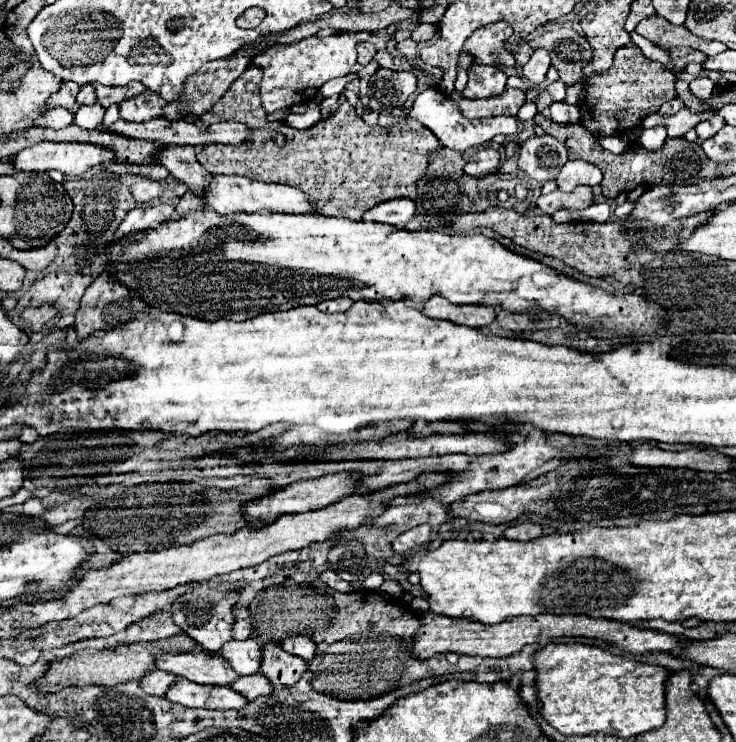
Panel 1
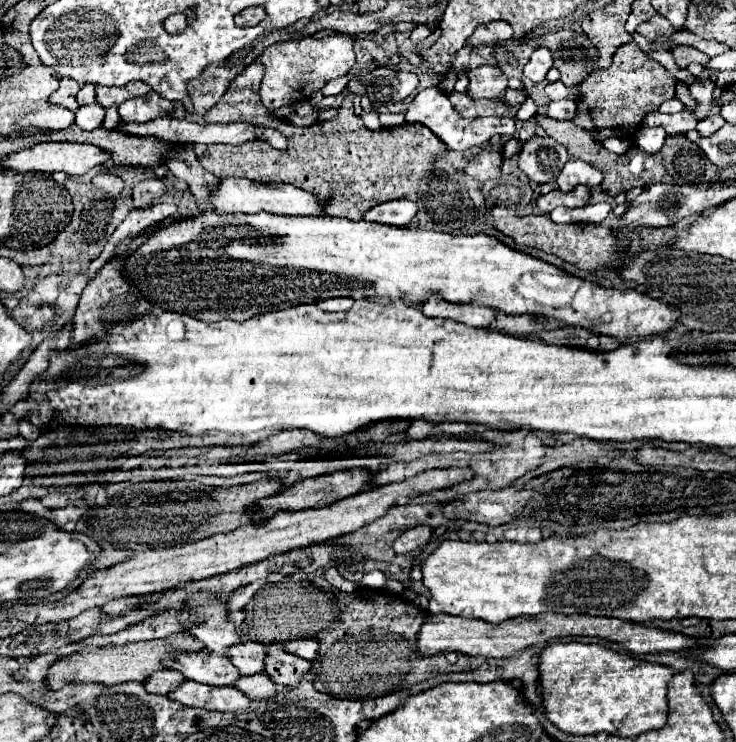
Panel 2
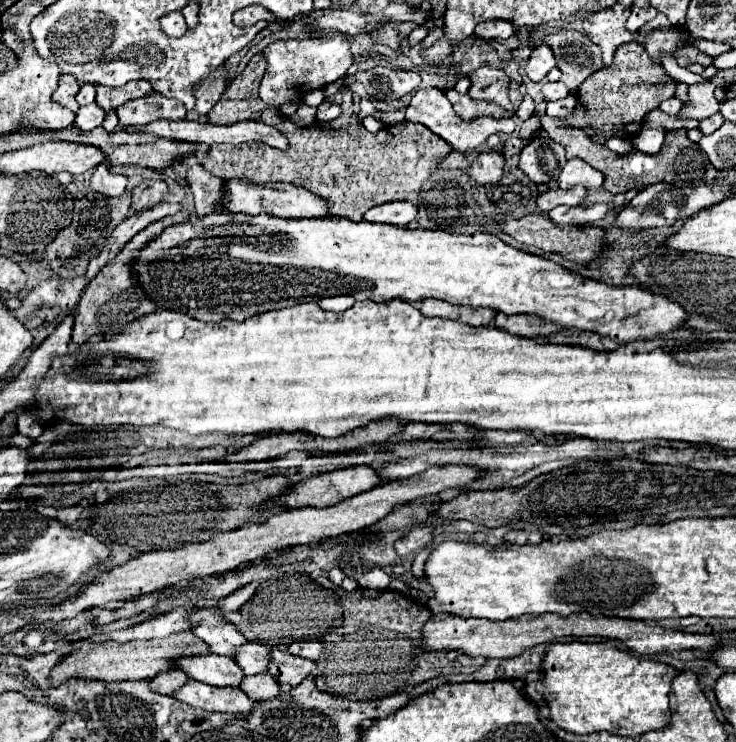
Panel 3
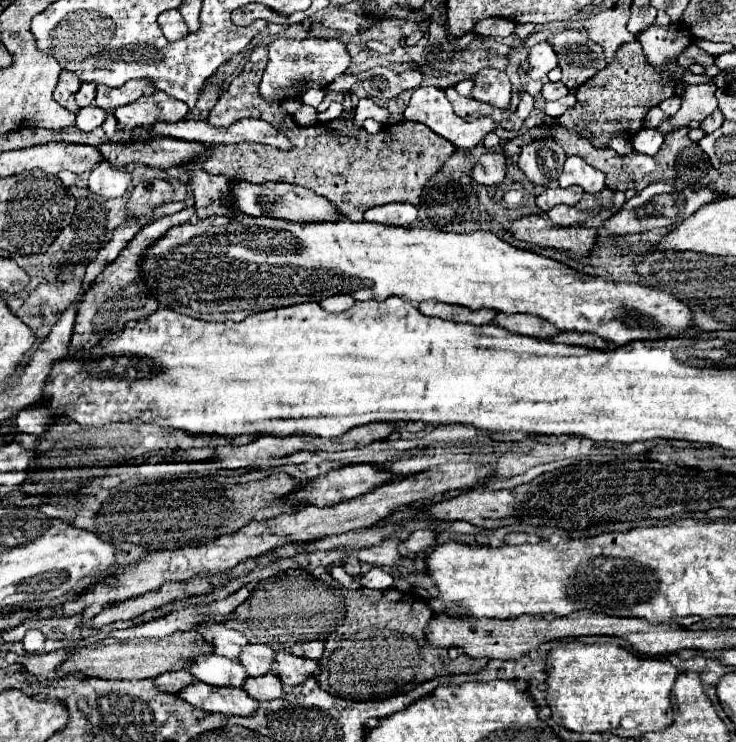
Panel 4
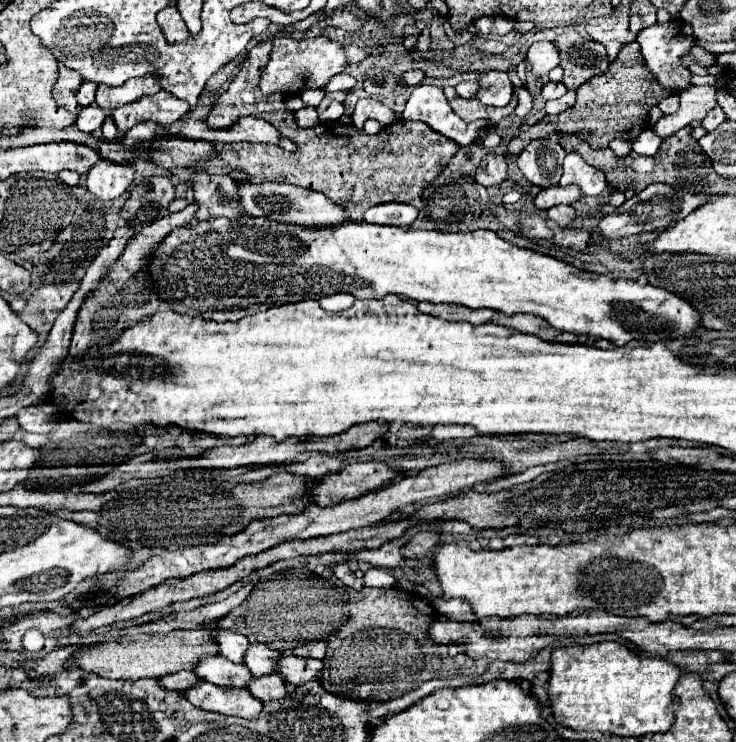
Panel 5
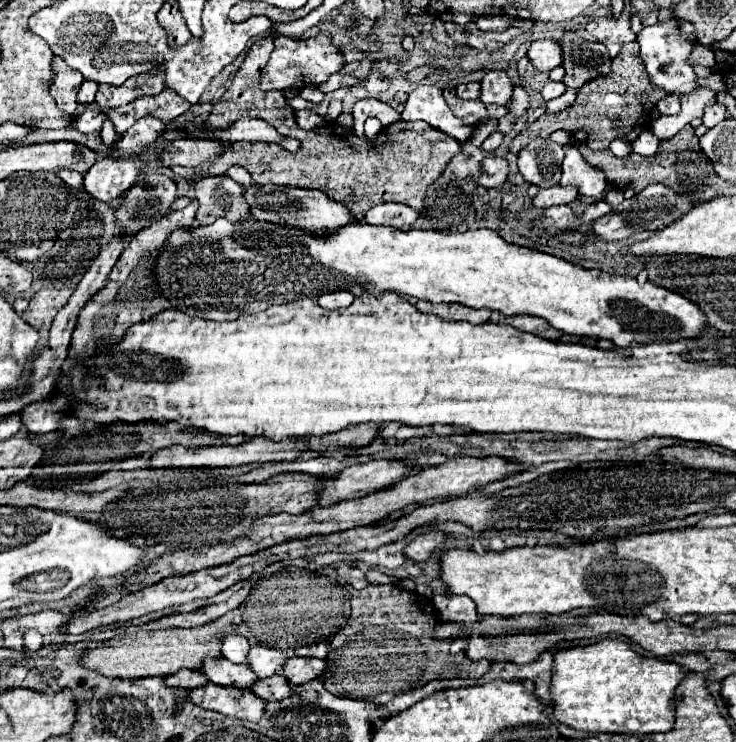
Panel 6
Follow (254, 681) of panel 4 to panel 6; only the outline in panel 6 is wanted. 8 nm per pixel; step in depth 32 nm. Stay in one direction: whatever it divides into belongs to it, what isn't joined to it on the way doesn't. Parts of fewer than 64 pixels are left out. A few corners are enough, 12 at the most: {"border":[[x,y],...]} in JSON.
{"border":[[284,676],[258,678],[252,692],[264,702],[278,702],[292,694]]}

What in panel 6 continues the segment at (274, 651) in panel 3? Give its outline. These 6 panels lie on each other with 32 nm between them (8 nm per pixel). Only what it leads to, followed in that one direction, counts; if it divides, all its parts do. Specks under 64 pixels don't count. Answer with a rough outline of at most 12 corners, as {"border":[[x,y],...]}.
{"border":[[290,656],[282,674],[292,686],[320,678],[326,660]]}

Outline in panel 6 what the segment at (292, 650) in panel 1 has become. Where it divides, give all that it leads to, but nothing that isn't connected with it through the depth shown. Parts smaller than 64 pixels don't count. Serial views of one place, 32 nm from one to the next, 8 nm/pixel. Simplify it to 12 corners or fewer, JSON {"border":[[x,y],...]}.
{"border":[[316,642],[300,646],[294,650],[294,656],[326,658],[328,644]]}

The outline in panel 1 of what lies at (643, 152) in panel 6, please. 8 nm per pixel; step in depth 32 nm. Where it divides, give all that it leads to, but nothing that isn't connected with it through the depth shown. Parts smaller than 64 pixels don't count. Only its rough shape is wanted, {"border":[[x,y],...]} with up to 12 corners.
{"border":[[666,126],[646,128],[640,144],[646,150],[660,150],[666,140]]}

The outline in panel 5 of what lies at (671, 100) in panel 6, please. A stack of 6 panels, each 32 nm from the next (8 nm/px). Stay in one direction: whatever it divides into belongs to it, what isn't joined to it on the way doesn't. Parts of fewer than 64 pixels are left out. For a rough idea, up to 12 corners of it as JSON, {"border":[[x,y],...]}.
{"border":[[678,94],[664,98],[658,108],[664,114],[674,114],[680,106]]}

